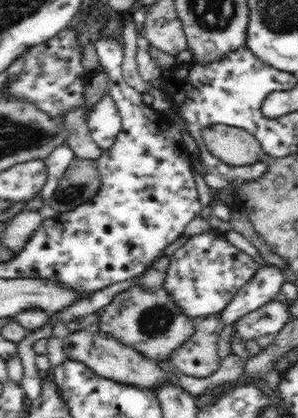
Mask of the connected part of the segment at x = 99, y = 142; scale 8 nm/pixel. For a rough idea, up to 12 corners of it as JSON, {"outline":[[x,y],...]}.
{"outline":[[109,94],[86,114],[95,146],[115,142],[122,120]]}

